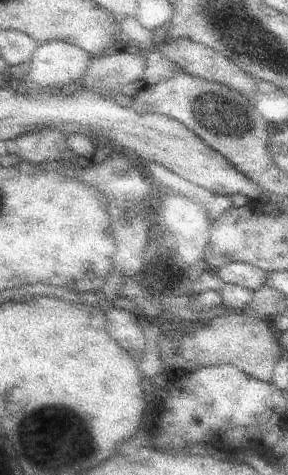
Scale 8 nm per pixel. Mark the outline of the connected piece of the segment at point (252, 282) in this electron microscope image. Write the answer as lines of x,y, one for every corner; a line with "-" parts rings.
234,261
218,269
219,277
225,283
234,283
256,292
267,285
268,273
260,267

